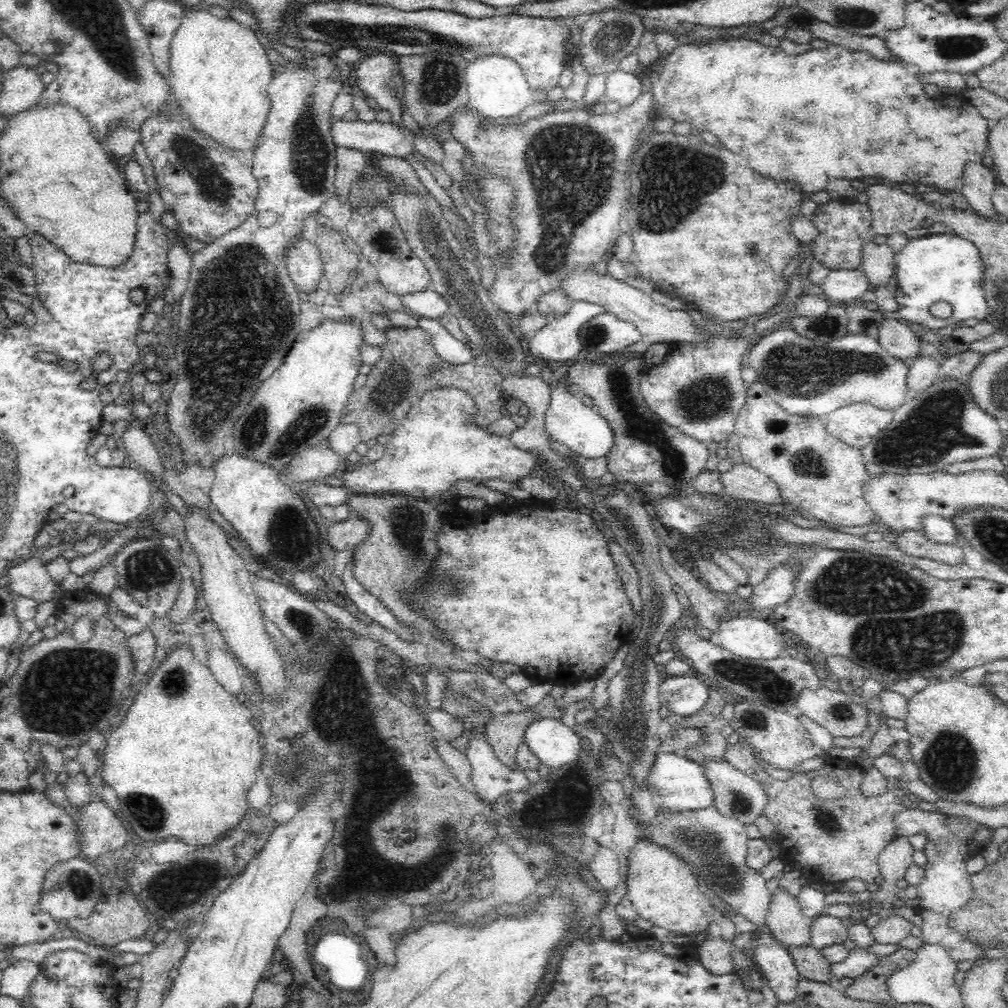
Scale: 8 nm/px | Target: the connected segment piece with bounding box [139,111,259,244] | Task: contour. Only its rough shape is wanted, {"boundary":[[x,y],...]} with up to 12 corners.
{"boundary":[[160,111],[139,131],[183,239],[247,222],[250,167]]}

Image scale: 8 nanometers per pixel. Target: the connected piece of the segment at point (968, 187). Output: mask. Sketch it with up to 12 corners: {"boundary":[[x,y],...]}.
{"boundary":[[968,163],[961,193],[968,208],[998,221],[991,201],[998,179],[982,163]]}

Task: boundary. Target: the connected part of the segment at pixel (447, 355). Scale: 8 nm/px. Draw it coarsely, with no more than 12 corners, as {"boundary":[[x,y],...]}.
{"boundary":[[416,317],[416,324],[433,337],[438,356],[460,361],[463,344],[437,319]]}

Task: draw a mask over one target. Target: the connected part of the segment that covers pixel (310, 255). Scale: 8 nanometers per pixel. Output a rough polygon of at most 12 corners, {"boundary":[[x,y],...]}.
{"boundary":[[298,239],[285,263],[303,297],[318,289],[323,266],[315,243]]}

